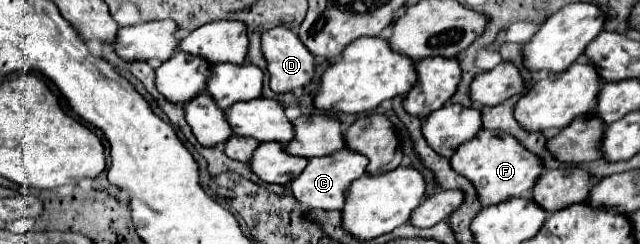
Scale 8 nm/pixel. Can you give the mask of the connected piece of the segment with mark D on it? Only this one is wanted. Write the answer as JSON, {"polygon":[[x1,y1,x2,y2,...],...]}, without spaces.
{"polygon":[[275,27,263,33,263,55,269,63,271,89,287,93,305,87,315,77,315,55,299,41,289,27]]}

